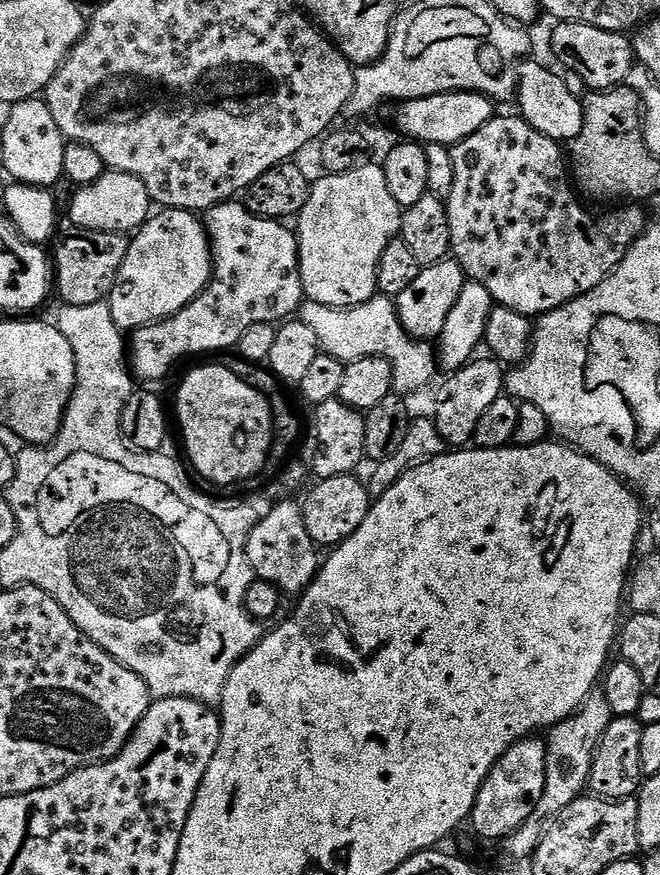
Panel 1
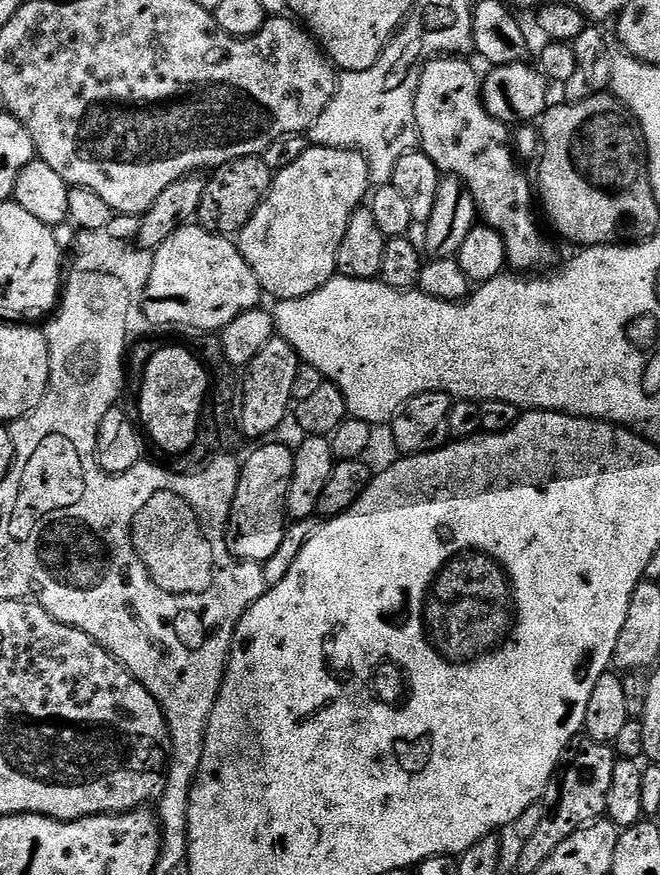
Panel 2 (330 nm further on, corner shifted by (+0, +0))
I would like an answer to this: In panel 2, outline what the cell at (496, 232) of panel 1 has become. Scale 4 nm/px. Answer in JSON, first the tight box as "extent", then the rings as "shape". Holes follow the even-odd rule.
{"extent":[414,54,556,274],"shape":[[[441,54],[429,59],[419,69],[414,98],[414,118],[419,151],[426,153],[440,173],[456,176],[467,186],[483,223],[489,228],[498,230],[498,234],[502,234],[506,242],[508,264],[516,267],[513,269],[520,274],[551,269],[548,267],[551,266],[556,252],[552,249],[551,242],[544,237],[539,222],[536,221],[538,204],[534,199],[533,181],[532,184],[528,181],[527,174],[520,169],[521,161],[517,153],[510,147],[509,125],[494,119],[486,110],[482,95],[481,73],[476,73],[475,66],[468,61],[468,58],[460,54]]]}

